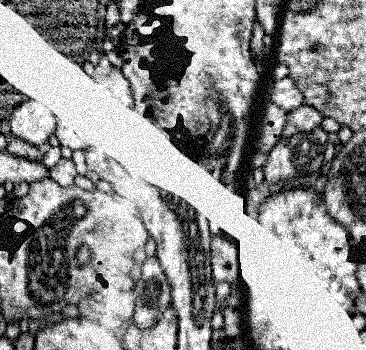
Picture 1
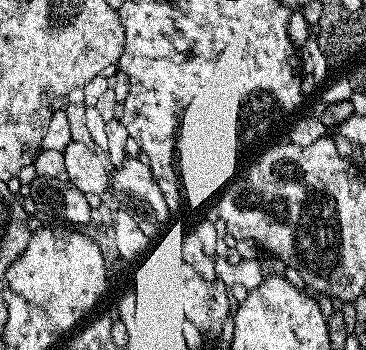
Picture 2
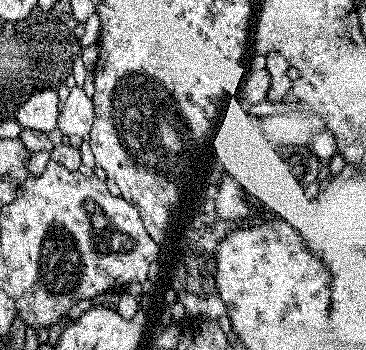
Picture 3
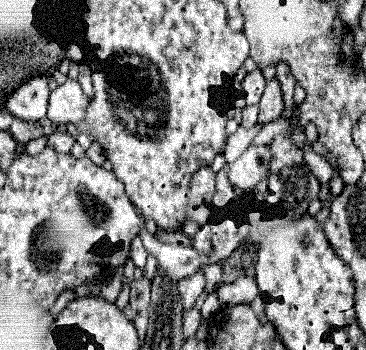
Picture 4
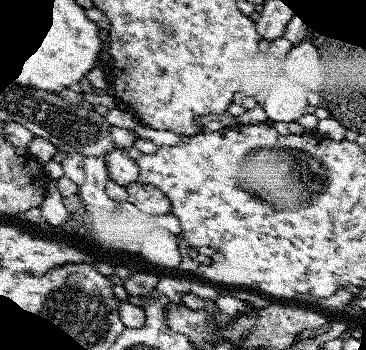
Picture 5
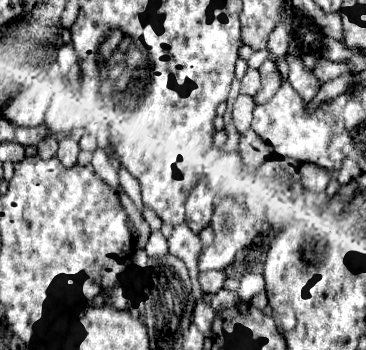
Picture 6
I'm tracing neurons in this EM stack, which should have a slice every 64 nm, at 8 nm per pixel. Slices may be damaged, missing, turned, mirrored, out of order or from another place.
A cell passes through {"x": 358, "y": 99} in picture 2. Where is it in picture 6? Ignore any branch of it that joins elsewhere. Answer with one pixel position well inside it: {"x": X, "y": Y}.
{"x": 0, "y": 131}

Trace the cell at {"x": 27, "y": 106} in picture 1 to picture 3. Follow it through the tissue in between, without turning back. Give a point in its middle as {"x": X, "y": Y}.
{"x": 41, "y": 113}

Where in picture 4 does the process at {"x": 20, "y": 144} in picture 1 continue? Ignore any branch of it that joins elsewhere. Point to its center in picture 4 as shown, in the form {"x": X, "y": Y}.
{"x": 23, "y": 132}

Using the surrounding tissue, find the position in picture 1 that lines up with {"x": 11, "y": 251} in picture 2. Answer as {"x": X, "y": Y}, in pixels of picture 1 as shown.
{"x": 345, "y": 218}

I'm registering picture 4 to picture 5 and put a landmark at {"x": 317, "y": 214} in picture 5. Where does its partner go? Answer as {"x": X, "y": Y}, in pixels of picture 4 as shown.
{"x": 151, "y": 37}

